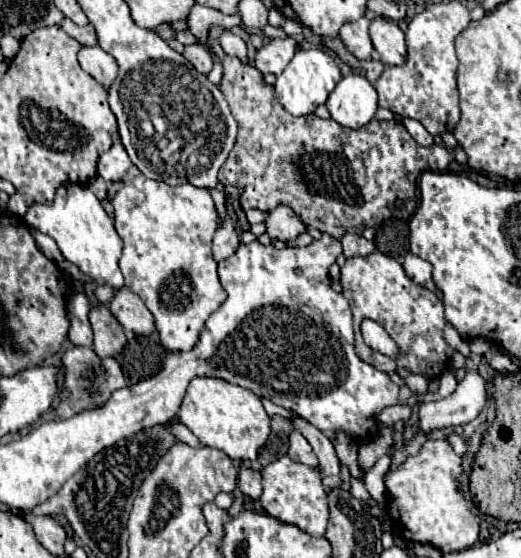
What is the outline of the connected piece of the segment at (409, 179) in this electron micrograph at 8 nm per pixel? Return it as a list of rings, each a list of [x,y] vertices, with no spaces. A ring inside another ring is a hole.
[[[222,27],[208,31],[208,47],[220,59],[224,67],[220,91],[224,93],[234,119],[238,121],[238,139],[230,157],[222,165],[218,179],[222,185],[234,185],[240,189],[242,209],[272,211],[278,205],[286,205],[298,213],[300,221],[308,227],[316,227],[322,233],[340,239],[344,233],[362,233],[366,227],[378,227],[390,217],[410,217],[418,205],[418,177],[424,171],[446,171],[450,163],[448,149],[440,145],[422,147],[398,121],[372,119],[360,129],[346,129],[332,119],[320,119],[316,115],[294,117],[278,103],[272,87],[262,83],[262,75],[252,65],[242,65],[238,57],[230,57],[220,47]],[[402,201],[402,207],[396,203]]]

